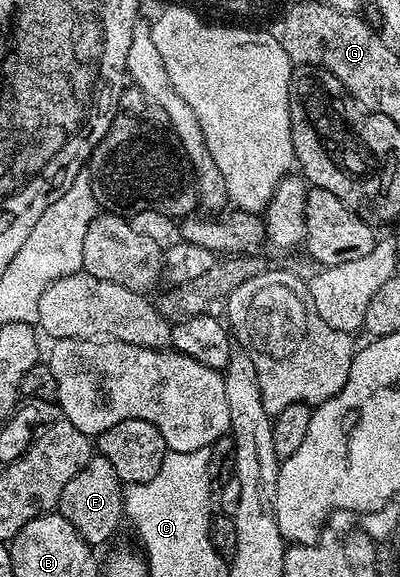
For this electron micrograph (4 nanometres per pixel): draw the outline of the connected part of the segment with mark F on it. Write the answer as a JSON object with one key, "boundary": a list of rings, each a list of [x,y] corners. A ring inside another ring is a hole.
{"boundary":[[[91,457],[89,464],[64,484],[56,510],[72,528],[76,528],[76,532],[80,532],[87,544],[101,548],[124,522],[124,483],[116,476],[116,468],[112,468],[106,458]]]}

